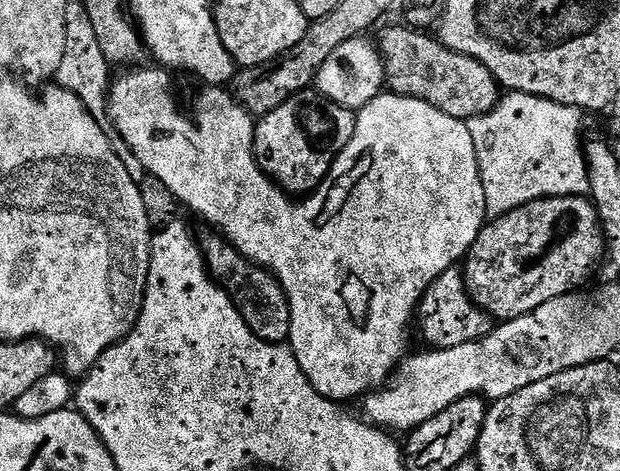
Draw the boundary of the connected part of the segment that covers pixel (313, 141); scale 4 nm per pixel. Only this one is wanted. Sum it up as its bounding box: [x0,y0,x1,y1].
[254,90,355,197]

